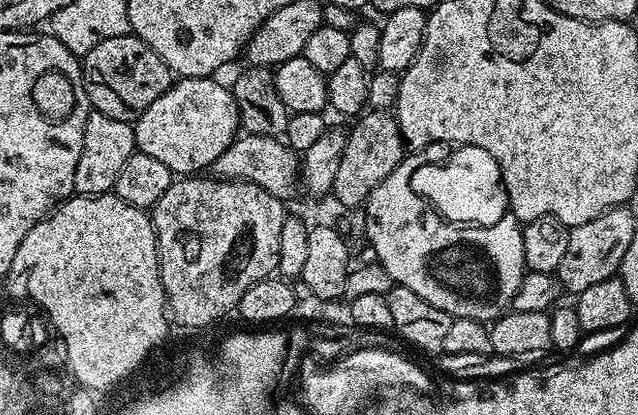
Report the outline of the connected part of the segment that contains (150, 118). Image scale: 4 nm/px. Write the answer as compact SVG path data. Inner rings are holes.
M185 77L177 80L134 122L136 131L136 148L139 152L151 155L166 163L174 175L196 175L207 170L230 147L238 136L240 129L240 112L227 84L219 85L212 77Z

